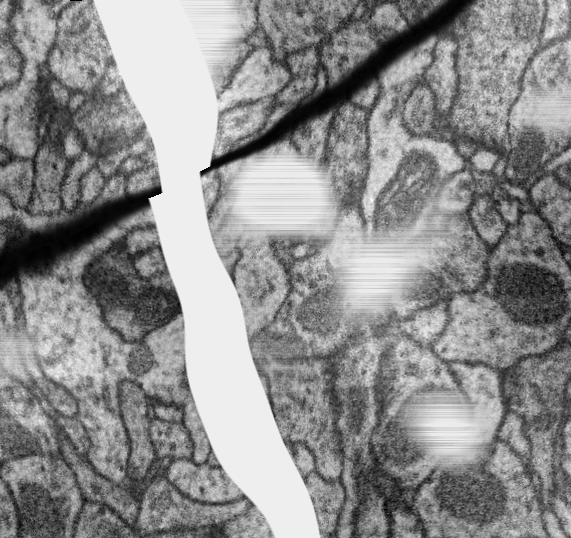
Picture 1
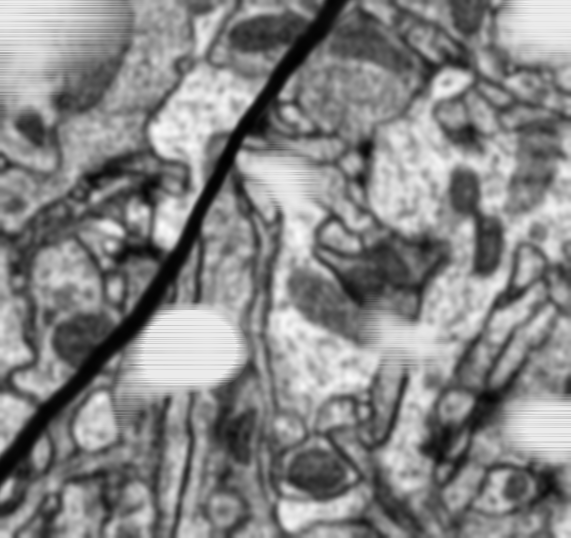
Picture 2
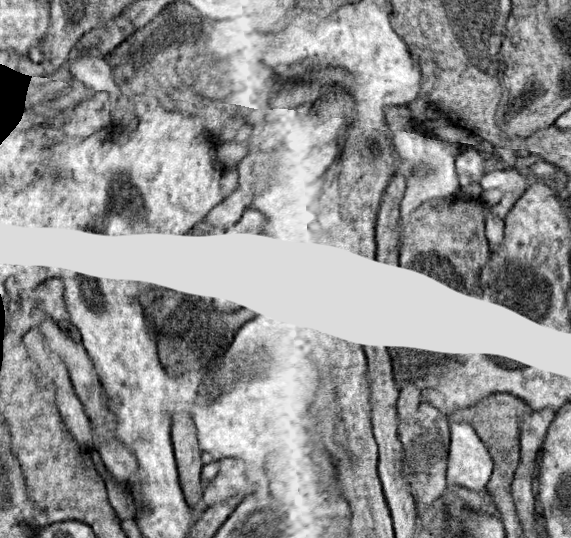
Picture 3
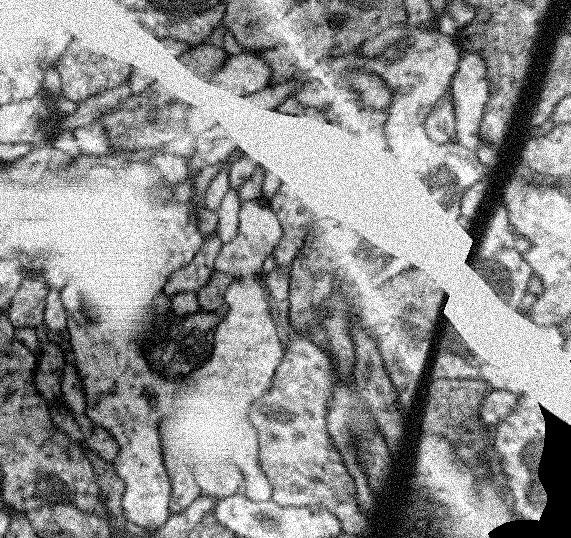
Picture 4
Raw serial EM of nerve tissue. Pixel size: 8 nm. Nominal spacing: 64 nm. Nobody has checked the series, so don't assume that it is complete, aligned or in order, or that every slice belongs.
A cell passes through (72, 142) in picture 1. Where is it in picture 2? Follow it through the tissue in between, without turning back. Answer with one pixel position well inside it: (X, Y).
(567, 181)

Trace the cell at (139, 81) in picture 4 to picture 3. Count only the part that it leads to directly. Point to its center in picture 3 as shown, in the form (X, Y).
(143, 11)

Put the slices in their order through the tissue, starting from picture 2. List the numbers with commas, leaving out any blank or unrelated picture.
2, 3, 4, 1

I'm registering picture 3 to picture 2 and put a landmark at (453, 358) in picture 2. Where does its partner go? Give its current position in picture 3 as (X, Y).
(123, 407)

